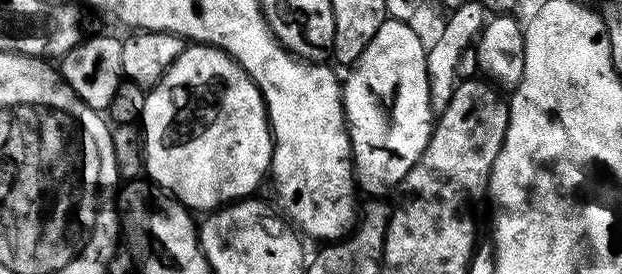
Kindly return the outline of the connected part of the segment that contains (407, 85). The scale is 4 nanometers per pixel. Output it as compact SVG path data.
M386 18L375 30L375 38L367 42L367 50L358 58L356 64L348 69L349 77L343 80L343 103L345 105L345 123L348 124L349 141L353 147L353 166L355 180L366 194L383 196L388 188L393 188L408 177L410 170L417 164L418 158L433 132L435 115L429 105L427 78L427 44L421 41L419 33L412 23L404 20Z

